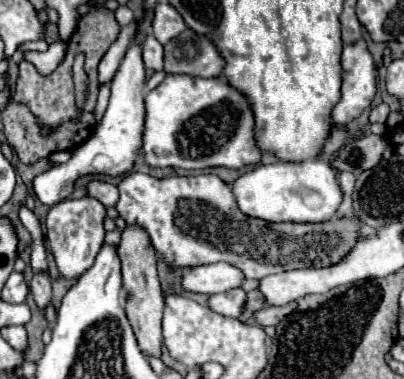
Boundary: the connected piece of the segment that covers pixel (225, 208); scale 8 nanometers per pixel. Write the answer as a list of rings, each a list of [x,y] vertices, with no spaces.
[[[129,173],[119,183],[119,201],[115,205],[117,213],[127,221],[127,225],[137,225],[147,231],[157,259],[161,259],[169,271],[199,267],[207,263],[225,261],[245,275],[245,279],[261,279],[263,275],[307,269],[307,267],[331,267],[341,263],[361,239],[361,221],[359,217],[335,217],[323,223],[267,223],[243,215],[235,207],[235,199],[227,183],[217,175],[197,175],[197,177],[165,177],[155,179],[143,173]]]

